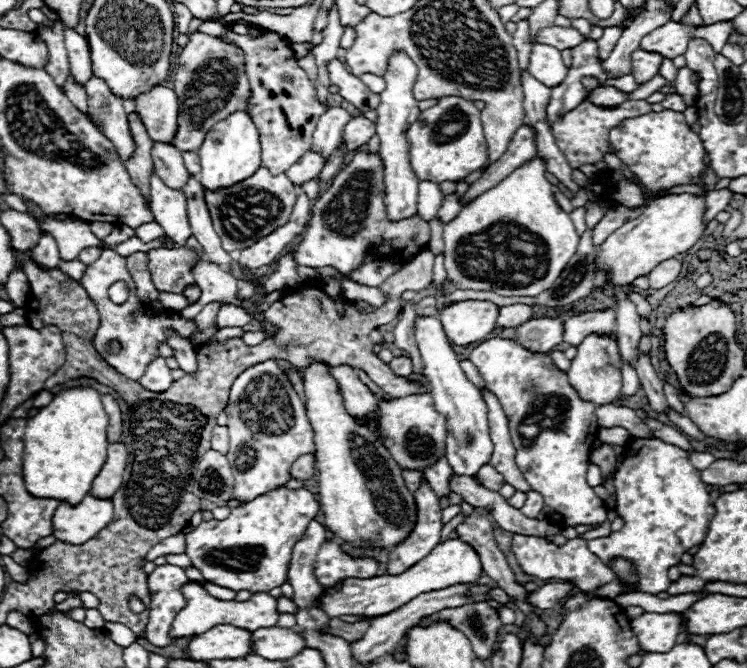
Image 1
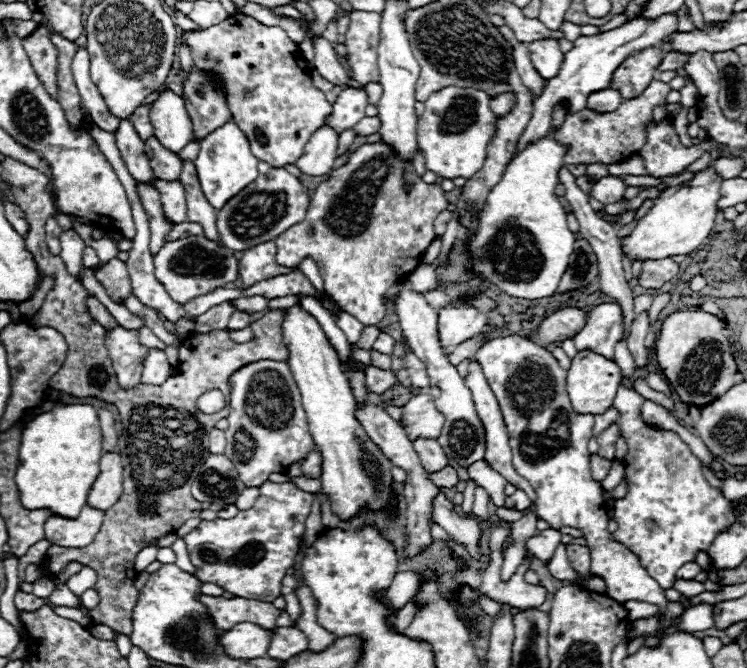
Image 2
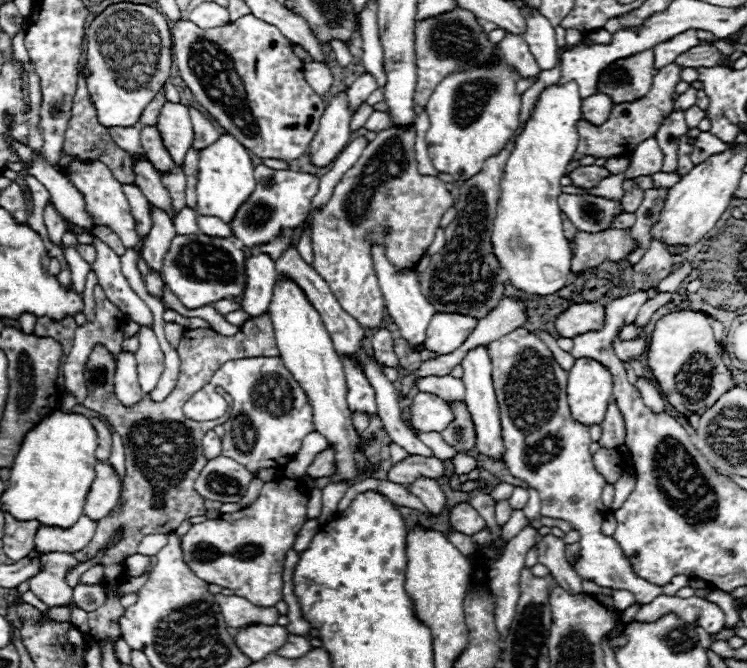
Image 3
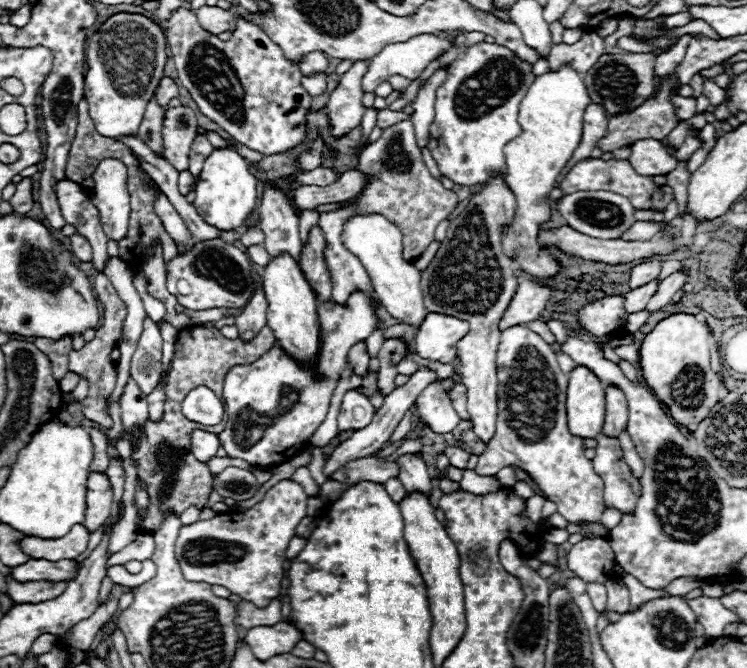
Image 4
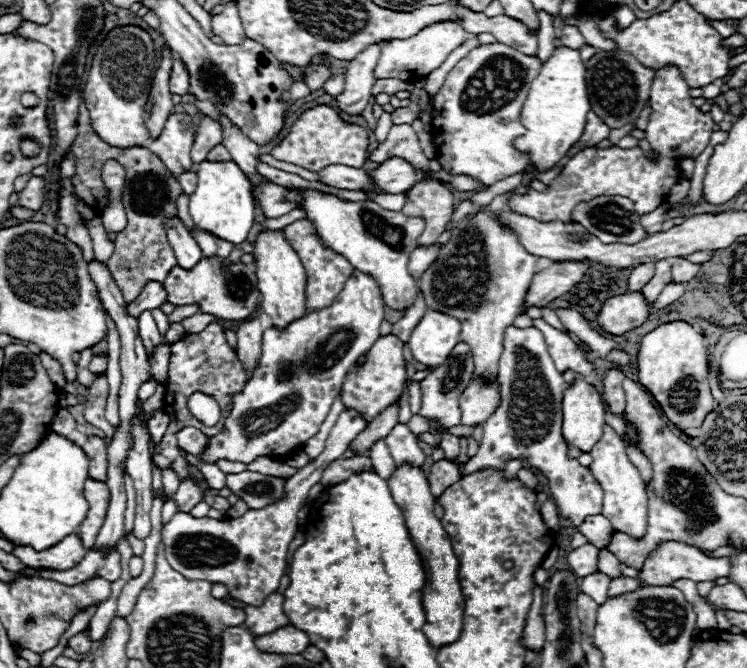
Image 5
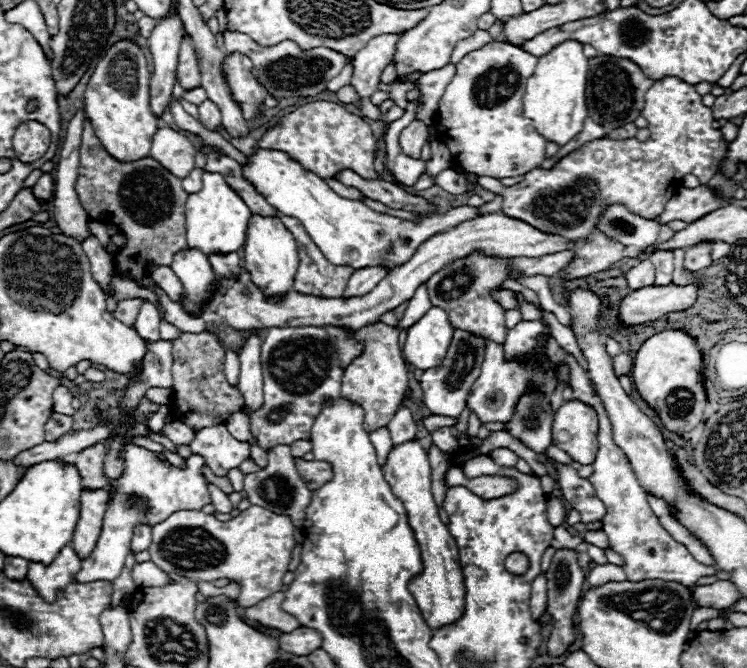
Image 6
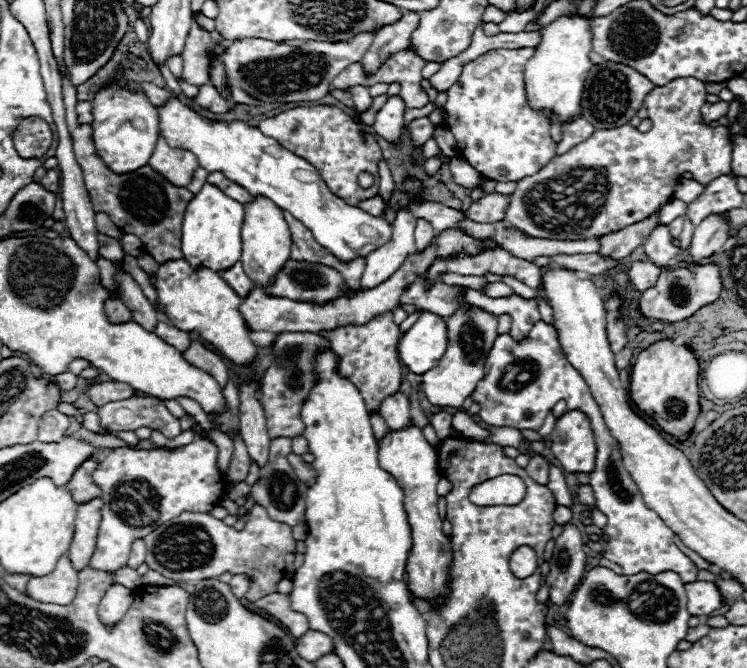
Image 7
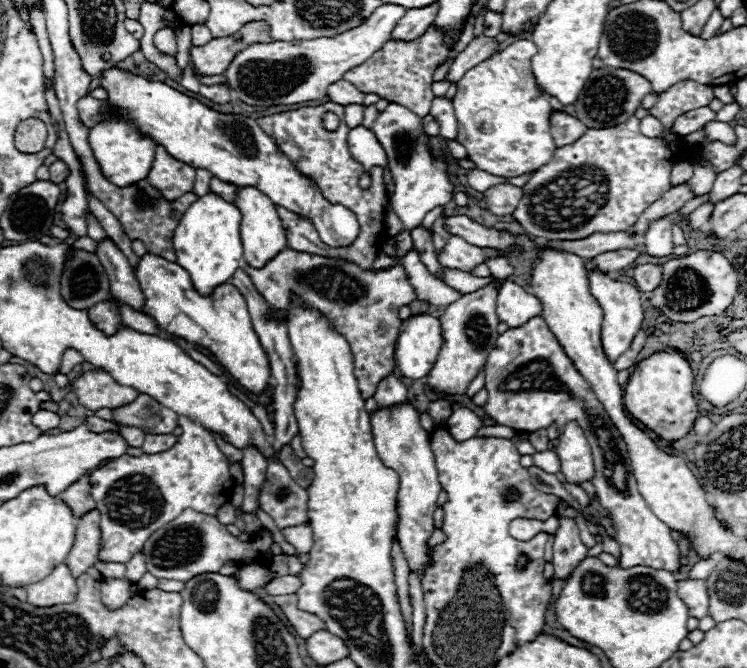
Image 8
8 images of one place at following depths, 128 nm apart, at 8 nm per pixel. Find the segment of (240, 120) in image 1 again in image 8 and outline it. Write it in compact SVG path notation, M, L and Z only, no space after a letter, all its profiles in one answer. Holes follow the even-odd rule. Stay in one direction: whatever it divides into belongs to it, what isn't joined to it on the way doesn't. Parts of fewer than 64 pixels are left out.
M208 192L186 210L184 218L174 230L172 242L178 264L190 274L190 280L200 294L210 294L218 284L224 284L228 278L232 278L232 274L244 264L240 220L242 214L232 202L226 202L220 196Z

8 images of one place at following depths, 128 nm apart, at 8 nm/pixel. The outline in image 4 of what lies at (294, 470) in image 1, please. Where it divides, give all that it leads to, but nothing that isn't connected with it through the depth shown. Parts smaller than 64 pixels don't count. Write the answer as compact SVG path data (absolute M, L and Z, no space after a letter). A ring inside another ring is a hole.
M420 366L414 374L410 374L410 380L408 380L404 386L394 388L394 390L392 390L392 394L388 394L388 396L386 396L384 406L382 406L382 408L374 414L374 420L372 420L366 428L356 430L356 432L352 434L352 438L348 438L346 442L342 442L342 444L340 444L340 446L332 452L332 456L330 456L330 458L326 458L322 472L324 472L326 476L330 476L330 474L332 474L332 470L338 470L340 466L346 466L348 462L352 462L352 460L356 460L356 458L366 458L366 456L372 456L374 452L378 452L378 450L382 448L382 444L384 444L384 442L388 442L390 434L394 432L394 428L398 426L398 422L402 420L402 416L404 416L404 414L412 408L412 404L416 402L418 394L420 394L426 386L430 386L432 382L436 382L436 380L438 380L436 372L434 372L434 370L430 370L428 366Z

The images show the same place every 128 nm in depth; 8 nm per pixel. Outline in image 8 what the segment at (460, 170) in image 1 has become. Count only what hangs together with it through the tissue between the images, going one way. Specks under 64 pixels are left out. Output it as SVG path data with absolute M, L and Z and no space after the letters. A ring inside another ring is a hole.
M518 40L508 48L476 64L456 84L452 108L458 118L456 140L466 148L468 160L492 176L514 178L552 160L556 144L550 134L550 96L534 80L530 60L536 54L530 40Z

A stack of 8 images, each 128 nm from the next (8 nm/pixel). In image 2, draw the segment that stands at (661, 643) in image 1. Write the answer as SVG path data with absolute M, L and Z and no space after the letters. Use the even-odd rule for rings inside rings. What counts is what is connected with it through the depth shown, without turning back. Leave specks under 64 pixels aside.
M524 336L492 338L480 346L480 350L474 354L474 360L480 362L484 376L502 408L514 456L514 470L526 478L538 494L538 516L550 526L574 526L584 532L584 540L588 542L586 546L590 548L592 556L592 572L606 580L606 594L610 598L620 603L636 600L660 606L661 619L632 622L634 636L646 636L644 646L658 646L664 636L656 633L672 628L672 620L684 612L684 604L668 602L665 590L656 586L656 582L640 566L638 558L622 544L610 540L608 510L604 506L602 486L590 476L588 440L592 438L594 416L574 412L566 392L566 370L558 366L556 358L546 348L536 346ZM558 414L560 426L550 426Z

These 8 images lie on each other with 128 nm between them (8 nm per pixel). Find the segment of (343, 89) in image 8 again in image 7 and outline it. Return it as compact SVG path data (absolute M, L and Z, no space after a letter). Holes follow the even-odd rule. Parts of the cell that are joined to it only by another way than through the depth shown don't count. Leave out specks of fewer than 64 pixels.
M354 86L354 88L350 88L350 92L352 92L354 108L356 108L358 112L370 110L370 106L372 106L372 96L370 96L370 92L368 92L366 86Z

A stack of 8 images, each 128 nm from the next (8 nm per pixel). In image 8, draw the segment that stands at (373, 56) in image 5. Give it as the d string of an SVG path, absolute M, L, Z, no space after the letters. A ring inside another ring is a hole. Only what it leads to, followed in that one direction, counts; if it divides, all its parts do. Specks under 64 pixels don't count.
M430 4L424 8L412 8L404 14L404 18L396 24L396 28L392 30L392 40L404 40L404 42L412 42L416 38L420 38L420 34L426 32L426 28L434 22L434 16L438 12L438 4Z

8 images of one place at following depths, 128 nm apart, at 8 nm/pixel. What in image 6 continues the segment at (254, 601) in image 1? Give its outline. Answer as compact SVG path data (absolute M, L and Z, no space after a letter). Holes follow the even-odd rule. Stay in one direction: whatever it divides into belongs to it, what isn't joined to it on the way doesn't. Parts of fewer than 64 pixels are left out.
M276 592L268 598L264 598L262 602L258 602L256 606L252 608L244 608L242 610L242 616L244 620L254 620L266 628L276 628L280 632L292 632L296 630L300 624L294 616L286 614L280 604L284 600L284 592Z

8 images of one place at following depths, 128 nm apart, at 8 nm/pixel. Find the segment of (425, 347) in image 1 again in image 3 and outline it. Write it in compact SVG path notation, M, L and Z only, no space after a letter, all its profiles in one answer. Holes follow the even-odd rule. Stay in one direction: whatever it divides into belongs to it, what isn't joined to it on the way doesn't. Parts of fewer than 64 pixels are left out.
M374 246L372 248L372 258L376 262L376 274L380 280L380 288L384 294L384 302L386 302L386 310L392 316L394 324L398 326L402 338L412 344L416 350L424 348L424 340L426 340L426 330L428 324L432 320L432 316L436 314L434 306L426 300L426 296L420 292L420 282L416 278L414 270L402 270L402 272L394 272L392 264L386 260L384 256L384 248L382 246ZM450 402L450 406L454 410L452 414L456 414L456 418L440 434L442 434L444 442L450 444L456 452L466 454L466 452L476 448L474 422L470 418L470 412L466 410L466 402Z

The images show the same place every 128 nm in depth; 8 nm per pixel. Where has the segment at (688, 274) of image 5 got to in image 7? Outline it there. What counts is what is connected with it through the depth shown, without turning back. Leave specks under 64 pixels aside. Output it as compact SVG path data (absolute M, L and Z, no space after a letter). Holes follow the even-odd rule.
M712 214L712 216L704 218L704 222L700 222L694 230L694 238L690 244L692 260L702 262L702 260L710 258L712 254L722 252L722 246L730 236L728 230L730 230L730 226L726 222L722 222L720 214Z

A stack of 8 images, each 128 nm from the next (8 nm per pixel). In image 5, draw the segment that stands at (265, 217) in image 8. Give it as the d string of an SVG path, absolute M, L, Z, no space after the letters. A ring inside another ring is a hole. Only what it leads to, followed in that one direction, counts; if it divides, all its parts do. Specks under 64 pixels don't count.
M260 232L254 242L254 264L258 276L258 290L262 296L262 312L266 312L272 320L272 326L284 330L294 320L300 320L306 314L306 272L292 250L288 240L280 232Z

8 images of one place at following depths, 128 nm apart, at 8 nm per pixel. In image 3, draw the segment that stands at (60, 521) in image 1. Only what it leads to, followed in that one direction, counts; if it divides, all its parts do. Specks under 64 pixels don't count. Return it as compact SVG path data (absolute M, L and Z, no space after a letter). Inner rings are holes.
M86 514L68 530L42 526L36 532L36 550L42 554L76 552L88 546L94 532L96 532L96 522L92 522L92 518L88 518Z

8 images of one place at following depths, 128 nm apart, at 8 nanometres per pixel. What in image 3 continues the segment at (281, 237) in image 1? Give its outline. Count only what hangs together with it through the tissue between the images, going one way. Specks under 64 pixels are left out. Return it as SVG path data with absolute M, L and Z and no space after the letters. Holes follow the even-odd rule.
M252 254L246 258L246 288L242 294L244 312L250 314L250 318L262 316L268 310L268 304L272 300L272 288L276 282L276 266L274 260L268 254Z

